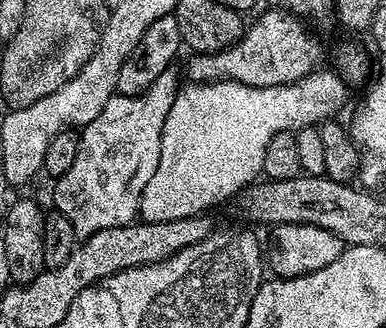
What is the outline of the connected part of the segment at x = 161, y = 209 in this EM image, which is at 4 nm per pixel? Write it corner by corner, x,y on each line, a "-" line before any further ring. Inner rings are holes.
315,70
310,75
305,76
303,80
298,80
294,84
281,84
280,86
248,86
241,84
235,80
216,80
208,84
191,83
190,88
183,87
178,93
178,97
172,102
172,110
168,110
168,118
164,122
164,130
162,131
162,145
160,146
160,162
156,166
156,174
152,174
152,178
148,181
148,186
144,186
144,194
140,198
140,206
138,207
138,216
145,222
172,222
180,218
188,218
189,216
201,216
213,204
222,204
226,199
233,197
242,191
243,188
249,188
262,176
262,163
264,162
264,150
268,146
268,142
272,142
272,138
277,132
297,132
299,128
313,128
321,125
331,118
337,117
337,112
346,104
346,91
348,85
337,71
322,72
323,70

